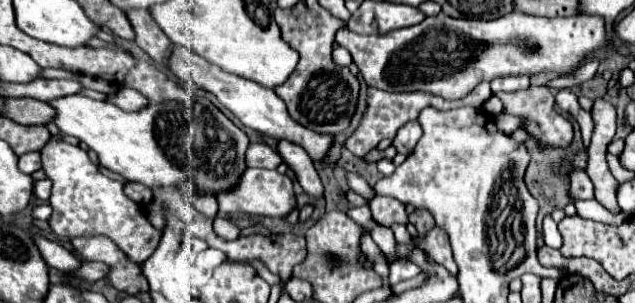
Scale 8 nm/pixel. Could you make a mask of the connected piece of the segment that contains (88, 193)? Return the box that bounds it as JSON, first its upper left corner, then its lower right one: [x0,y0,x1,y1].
[40,137,162,265]

